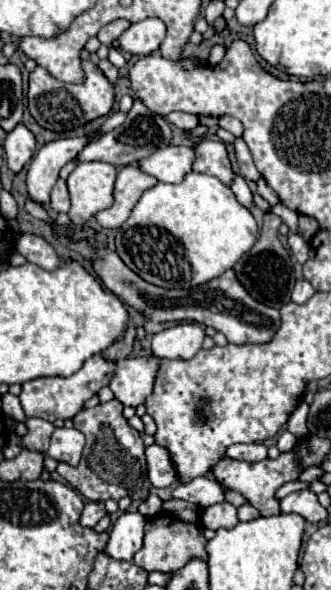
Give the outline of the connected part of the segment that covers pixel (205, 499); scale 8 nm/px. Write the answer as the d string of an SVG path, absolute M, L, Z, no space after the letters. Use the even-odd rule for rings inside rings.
M199 476L189 484L177 484L173 498L193 502L199 508L209 508L211 504L225 502L225 488L211 476Z

